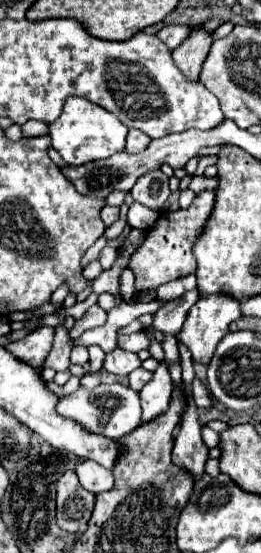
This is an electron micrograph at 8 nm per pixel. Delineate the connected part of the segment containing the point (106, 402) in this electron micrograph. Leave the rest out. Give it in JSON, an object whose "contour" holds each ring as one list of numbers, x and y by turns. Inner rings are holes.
{"contour":[[122,383,112,385,98,385,96,389,78,389,72,395,62,395,58,403,58,413,64,417,72,417,78,423,82,423,88,431,106,435,110,439,122,439,124,435,132,433,136,427,142,425,142,409,140,409,140,393,132,387,126,387]]}

